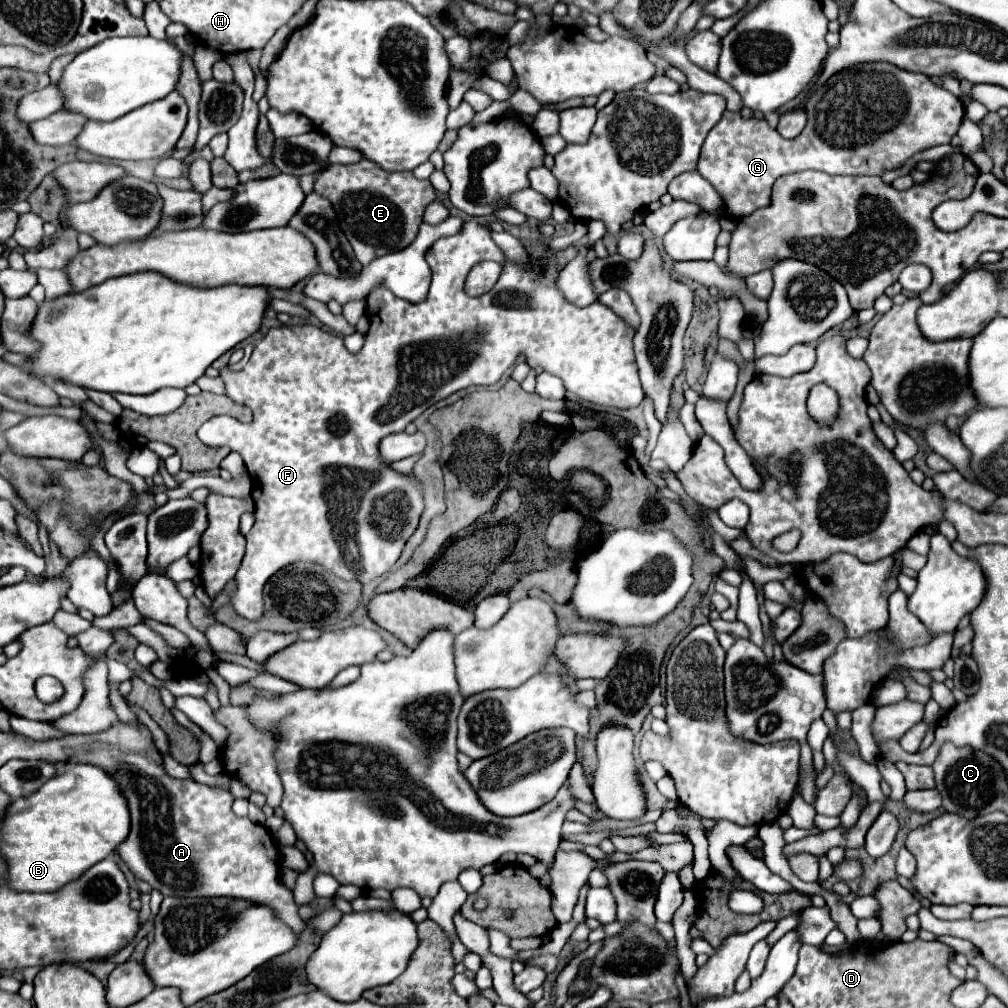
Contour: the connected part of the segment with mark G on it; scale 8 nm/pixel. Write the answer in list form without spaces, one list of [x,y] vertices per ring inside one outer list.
[[[875,62],[875,64],[859,64],[855,68],[843,70],[827,84],[823,84],[805,104],[807,106],[807,126],[801,136],[793,140],[781,138],[781,134],[769,128],[765,118],[743,118],[739,112],[725,112],[719,124],[711,128],[707,134],[701,158],[699,158],[699,174],[709,180],[715,190],[719,190],[725,208],[735,218],[749,216],[757,208],[769,204],[771,186],[783,174],[795,174],[803,170],[821,170],[827,174],[871,174],[881,176],[885,170],[895,170],[905,164],[913,154],[923,152],[931,146],[939,146],[943,142],[951,142],[959,122],[965,114],[963,104],[945,88],[939,88],[931,82],[929,76],[905,72],[897,66]]]

